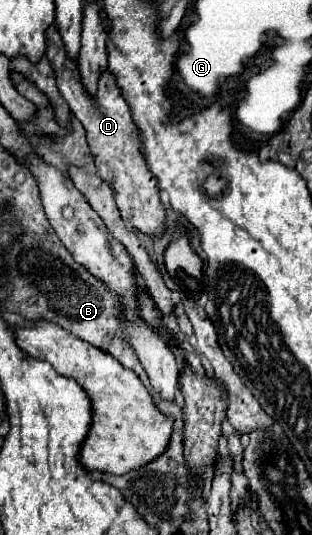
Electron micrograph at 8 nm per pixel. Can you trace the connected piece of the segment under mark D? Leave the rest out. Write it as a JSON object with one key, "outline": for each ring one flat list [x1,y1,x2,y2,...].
{"outline":[[51,24,47,28,47,52,45,56,53,64,53,70,57,74,57,88,65,102,69,104,71,112,81,120,83,128,87,130,87,142,91,146,91,152,95,156,97,174,109,182,109,186,115,192,115,202,121,212,121,218,129,222,129,226,139,228,145,234,159,236,163,232,163,220,165,220,165,206,159,200,157,180,149,172,147,162,139,150,139,136,137,128,131,118,131,108,121,96,121,88,117,86,115,77,104,71,99,80,96,94,85,92,81,84,81,74,77,68,77,62,67,56,67,50,63,46,61,34,57,24]]}

